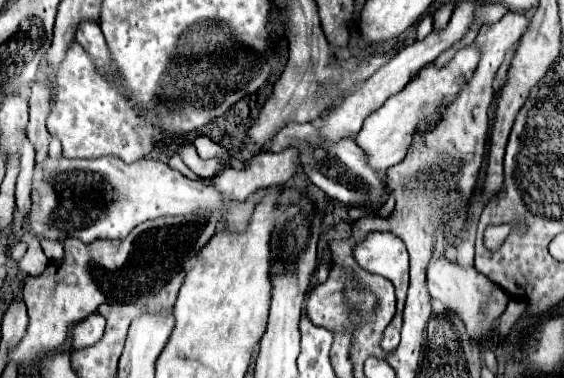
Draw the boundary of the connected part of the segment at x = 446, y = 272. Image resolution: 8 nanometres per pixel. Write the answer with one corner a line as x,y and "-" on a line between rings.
434,254
430,258
426,284
428,284
430,296
438,298
452,312
456,312
464,320
464,324
468,328
468,334
474,340
478,340
480,344
484,342
486,334
490,332
492,322
506,310
506,304
508,304
508,294
502,288
498,288
494,282
490,282
486,276
476,272
474,266
464,268
458,262
450,262
444,254

